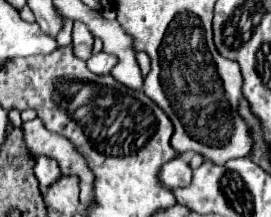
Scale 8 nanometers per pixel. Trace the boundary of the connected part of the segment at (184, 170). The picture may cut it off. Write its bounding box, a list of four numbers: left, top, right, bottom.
[160,158,192,188]

